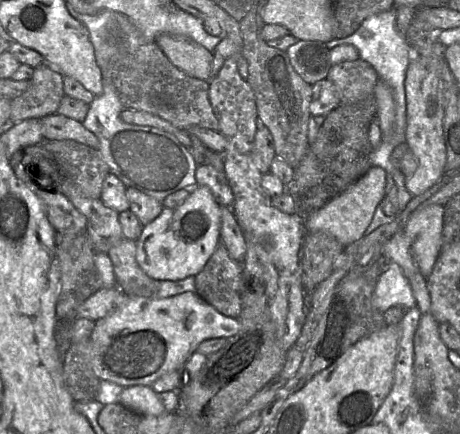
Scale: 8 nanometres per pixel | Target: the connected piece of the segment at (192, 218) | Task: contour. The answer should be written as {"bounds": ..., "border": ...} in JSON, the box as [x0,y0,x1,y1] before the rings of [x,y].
{"bounds":[136,185,220,281],"border":[[[196,185],[186,200],[177,207],[164,207],[160,215],[142,227],[136,240],[136,261],[142,271],[153,280],[176,281],[195,276],[202,270],[220,241],[220,205],[205,186]]]}

